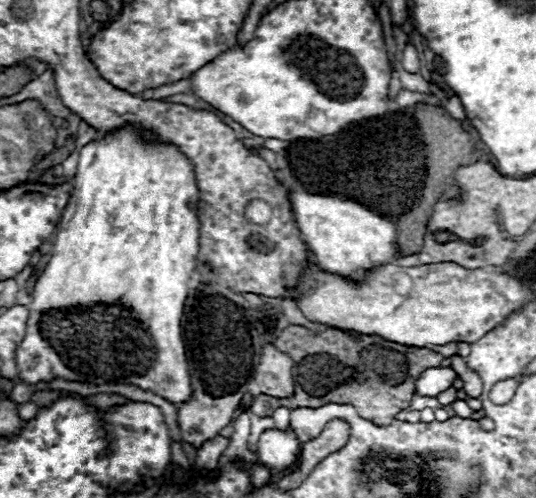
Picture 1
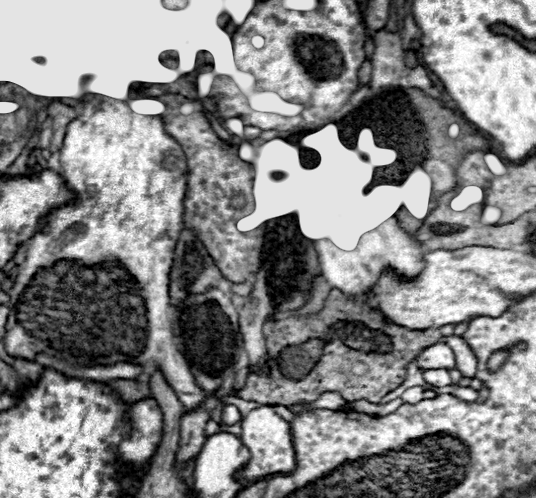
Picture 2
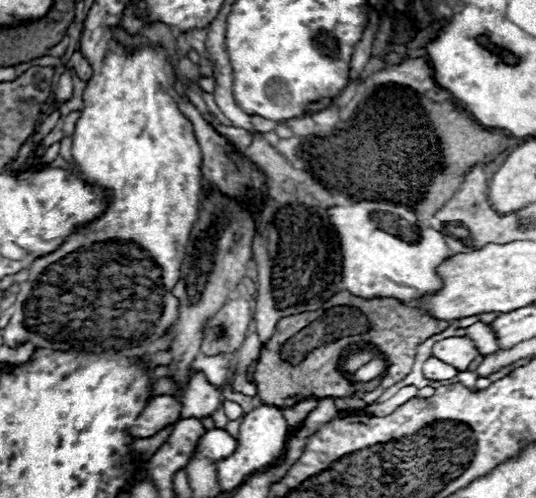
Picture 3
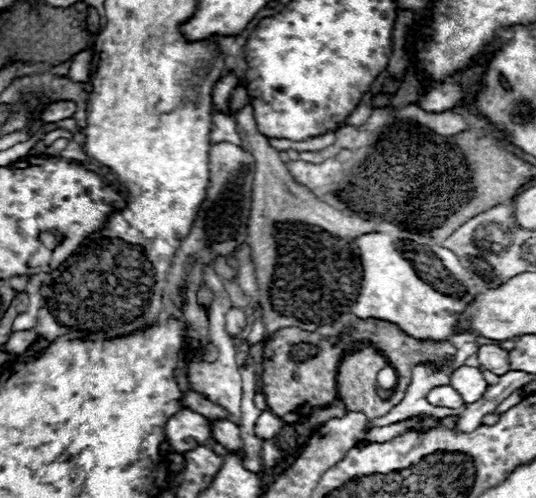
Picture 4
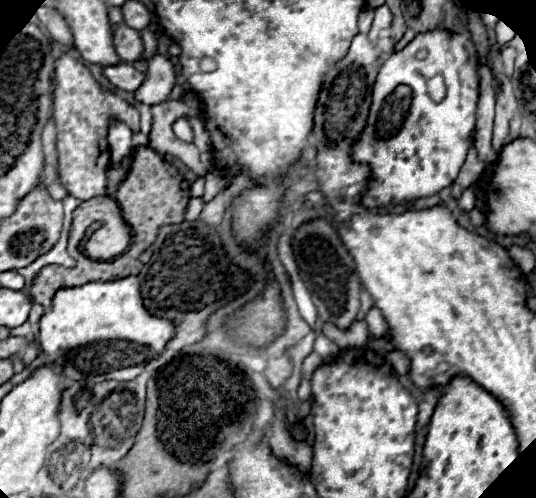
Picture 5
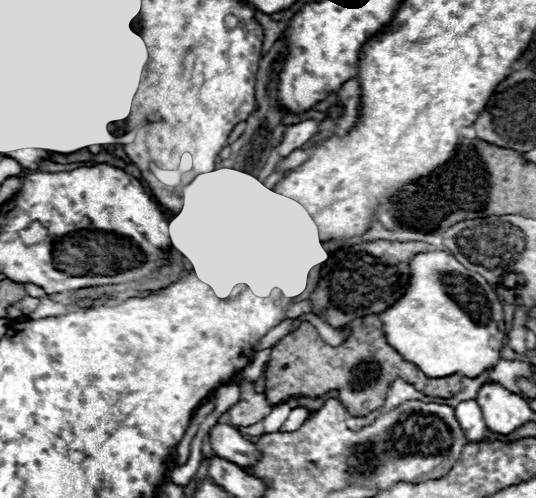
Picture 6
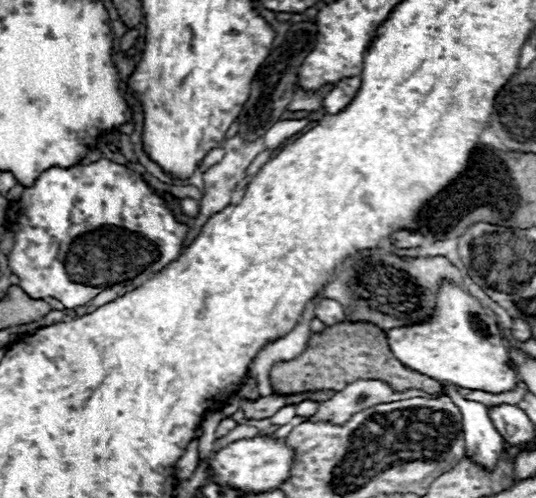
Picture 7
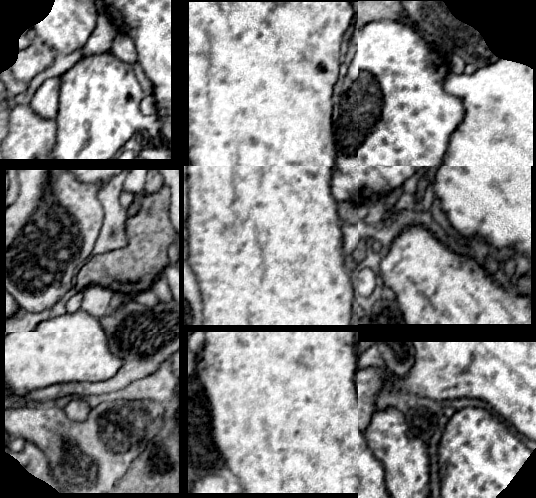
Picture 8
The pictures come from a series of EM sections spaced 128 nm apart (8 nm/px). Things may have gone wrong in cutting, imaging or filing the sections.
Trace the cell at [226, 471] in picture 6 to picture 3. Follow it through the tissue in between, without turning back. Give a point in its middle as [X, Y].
[201, 403]

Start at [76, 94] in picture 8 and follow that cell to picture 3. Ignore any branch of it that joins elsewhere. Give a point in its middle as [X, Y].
[161, 412]

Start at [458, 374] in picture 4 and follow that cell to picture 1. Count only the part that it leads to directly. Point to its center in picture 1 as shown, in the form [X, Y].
[434, 381]

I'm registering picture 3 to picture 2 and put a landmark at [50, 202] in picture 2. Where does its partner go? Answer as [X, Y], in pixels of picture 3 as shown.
[56, 205]

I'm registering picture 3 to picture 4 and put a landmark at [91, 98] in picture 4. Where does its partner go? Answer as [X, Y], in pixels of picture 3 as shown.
[87, 84]

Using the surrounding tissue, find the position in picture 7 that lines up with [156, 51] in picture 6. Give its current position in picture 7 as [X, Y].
[151, 54]

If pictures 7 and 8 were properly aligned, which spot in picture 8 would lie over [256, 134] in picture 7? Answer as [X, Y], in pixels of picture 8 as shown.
[362, 305]

